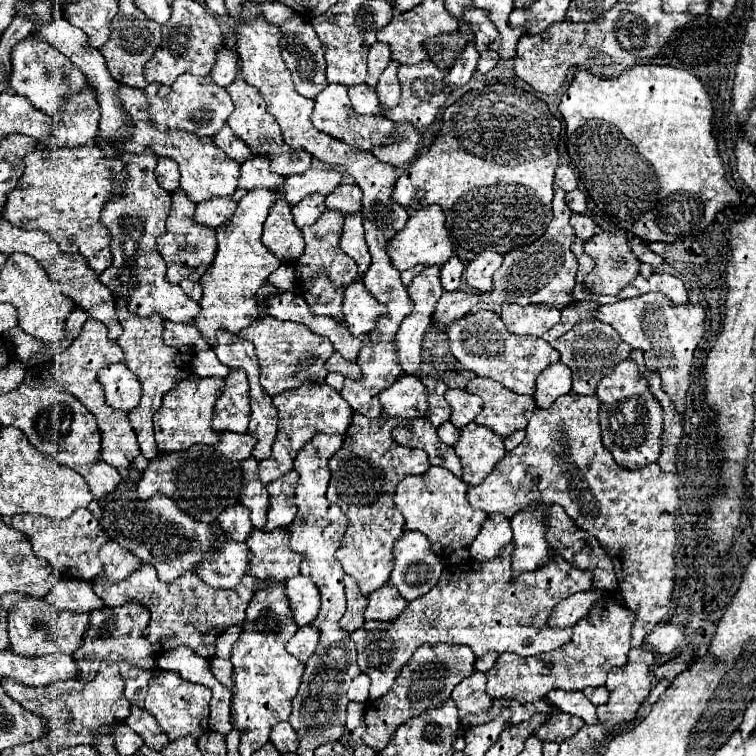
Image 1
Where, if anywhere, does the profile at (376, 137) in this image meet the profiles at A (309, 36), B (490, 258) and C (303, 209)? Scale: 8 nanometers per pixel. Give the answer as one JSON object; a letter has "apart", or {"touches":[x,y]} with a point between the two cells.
{"A":{"touches":[320,91]},"B":"apart","C":"apart"}

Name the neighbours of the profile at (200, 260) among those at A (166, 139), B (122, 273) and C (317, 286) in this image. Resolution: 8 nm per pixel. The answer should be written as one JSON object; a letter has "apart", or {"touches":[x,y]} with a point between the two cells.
{"A":{"touches":[187,195]},"B":{"touches":[159,250]},"C":"apart"}

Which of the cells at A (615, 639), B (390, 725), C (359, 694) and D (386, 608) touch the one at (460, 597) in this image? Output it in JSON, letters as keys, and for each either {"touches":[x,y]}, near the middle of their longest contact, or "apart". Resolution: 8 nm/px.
{"A":{"touches":[540,653]},"B":{"touches":[413,653]},"C":{"touches":[369,684]},"D":{"touches":[388,621]}}

